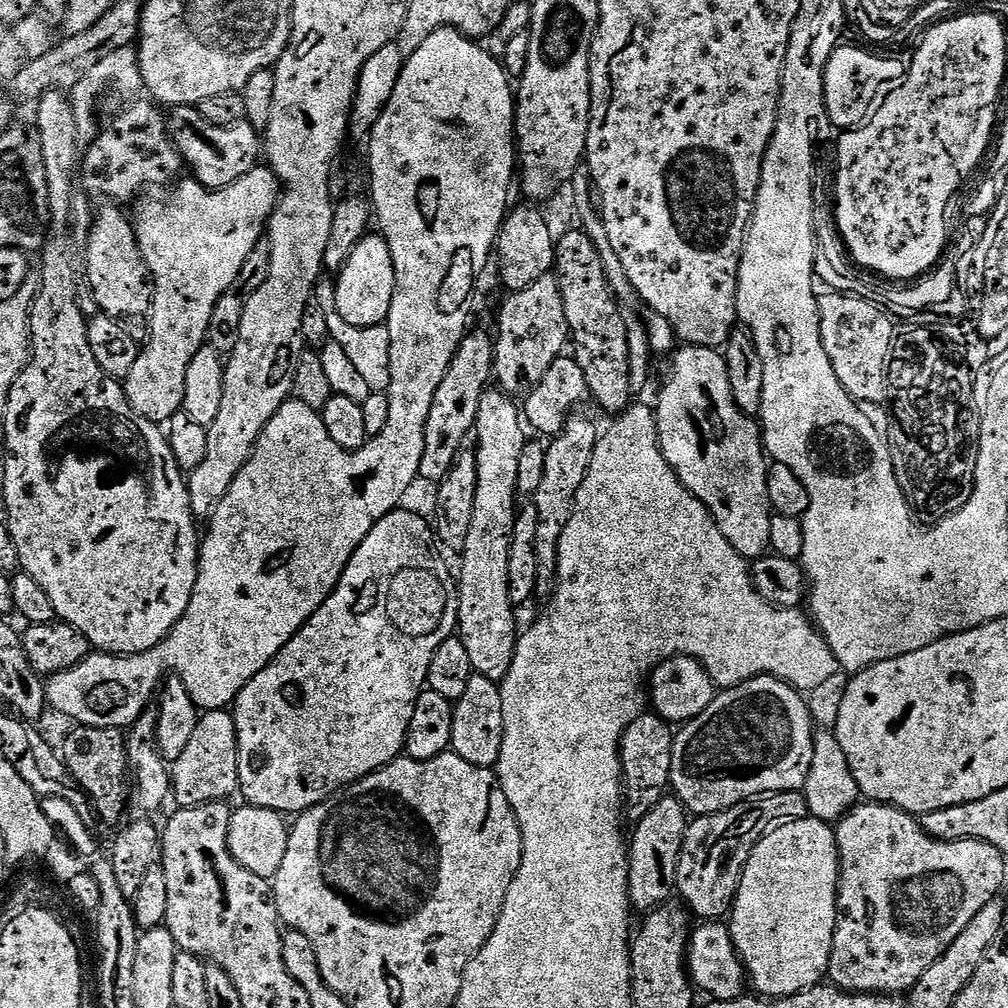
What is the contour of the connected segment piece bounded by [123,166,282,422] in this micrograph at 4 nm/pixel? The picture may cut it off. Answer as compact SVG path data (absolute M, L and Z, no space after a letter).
M267 166L252 168L250 174L238 178L238 182L215 190L203 188L195 178L187 179L181 179L175 185L177 188L168 196L164 216L153 222L148 232L148 240L152 244L143 245L154 285L152 310L147 321L148 341L143 341L140 356L134 362L134 370L130 370L128 379L123 381L124 393L132 409L142 414L142 418L153 422L167 422L175 412L183 409L186 369L190 367L194 354L205 347L210 314L214 314L214 302L218 302L218 298L230 290L234 278L238 278L238 270L242 270L242 262L246 262L250 250L254 250L256 243L265 235L268 220L276 209L282 191L280 181Z

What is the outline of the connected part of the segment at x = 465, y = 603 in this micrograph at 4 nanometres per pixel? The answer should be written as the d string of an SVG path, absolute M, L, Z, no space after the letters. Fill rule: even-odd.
M489 390L484 393L480 409L478 410L478 418L476 419L476 427L474 429L474 440L477 444L474 445L476 454L476 461L478 462L478 490L474 490L474 514L470 517L470 534L466 534L466 546L459 553L460 556L460 576L458 572L458 587L460 589L460 605L458 606L458 618L460 619L458 625L458 635L462 646L466 646L466 650L470 654L470 666L473 673L478 676L485 676L494 681L501 681L504 675L508 672L510 662L514 658L514 650L516 649L516 642L518 639L518 627L516 628L516 612L517 609L510 602L510 586L508 585L508 571L510 570L510 542L514 534L514 522L516 521L516 514L518 511L518 493L516 487L518 486L518 462L522 459L522 446L526 439L526 424L522 419L521 409L518 407L517 401L509 396L506 392L499 390Z

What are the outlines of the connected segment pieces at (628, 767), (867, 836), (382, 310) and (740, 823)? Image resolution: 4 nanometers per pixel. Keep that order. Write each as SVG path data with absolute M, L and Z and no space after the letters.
M645 711L643 716L634 718L630 726L624 731L624 737L620 739L620 761L624 771L624 794L626 797L627 815L632 815L633 821L641 820L650 809L661 800L669 791L672 779L672 742L674 739L674 728L669 721L656 715L655 711Z
M860 802L855 808L850 809L844 817L835 825L836 845L840 855L840 885L836 895L836 925L834 926L834 946L828 963L827 979L835 987L842 988L846 992L870 992L873 994L901 994L907 993L938 962L938 958L970 926L970 918L982 910L992 900L997 899L1000 887L1004 884L1004 864L1006 858L994 846L990 846L981 840L935 840L927 836L919 819L911 812L903 812L900 808L892 808L888 804L875 802Z
M379 234L364 236L358 246L354 246L354 252L350 254L350 258L346 258L342 270L334 280L338 314L342 314L342 318L350 322L350 326L369 328L384 324L394 302L395 285L394 258L390 254L390 246Z
M803 791L774 792L743 800L738 806L709 816L695 817L684 835L676 871L676 892L687 911L700 922L723 921L731 913L744 867L756 843L781 822L806 819L808 803Z

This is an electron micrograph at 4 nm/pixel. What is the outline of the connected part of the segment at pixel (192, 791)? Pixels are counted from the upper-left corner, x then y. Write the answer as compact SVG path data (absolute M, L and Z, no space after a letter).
M208 710L201 715L198 726L194 730L194 738L190 738L190 746L182 750L182 754L171 765L172 791L171 795L176 796L176 804L182 808L193 808L199 804L214 804L227 801L227 796L236 792L236 787L242 784L240 771L238 770L238 734L236 723L228 710Z

